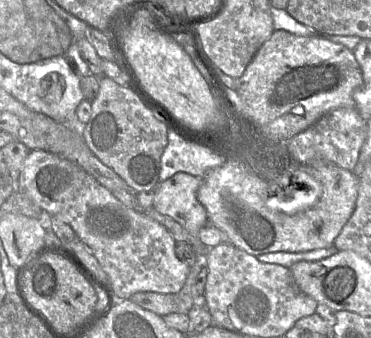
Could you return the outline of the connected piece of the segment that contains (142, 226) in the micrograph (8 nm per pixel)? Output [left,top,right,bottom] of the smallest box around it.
[18,150,190,300]

